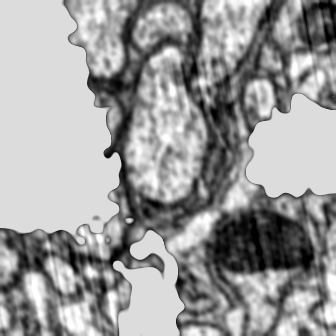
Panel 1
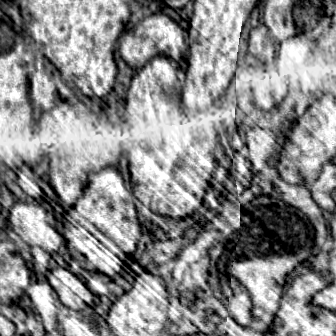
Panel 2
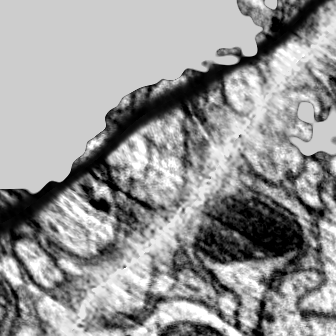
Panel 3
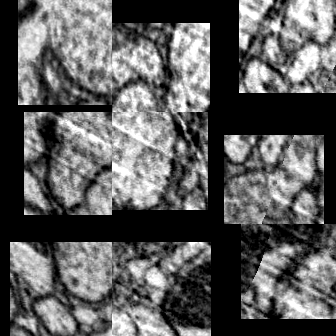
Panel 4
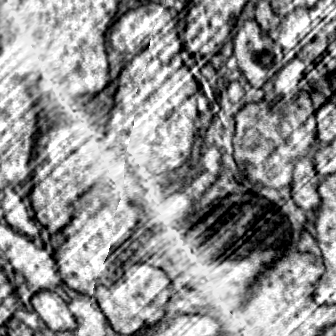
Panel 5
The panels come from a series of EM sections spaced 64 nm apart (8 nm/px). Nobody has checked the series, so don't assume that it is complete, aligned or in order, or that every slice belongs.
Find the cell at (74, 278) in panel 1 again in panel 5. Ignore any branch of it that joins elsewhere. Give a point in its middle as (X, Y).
(56, 314)

